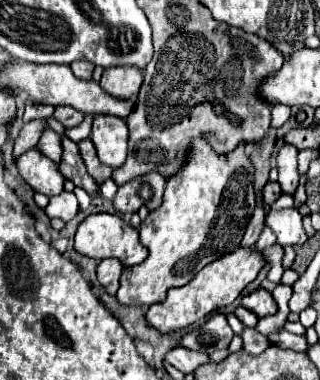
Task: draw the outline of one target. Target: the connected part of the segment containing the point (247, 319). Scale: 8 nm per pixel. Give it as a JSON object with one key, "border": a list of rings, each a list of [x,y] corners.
{"border":[[[236,307],[234,315],[240,319],[240,323],[242,323],[244,327],[254,327],[254,325],[258,323],[258,317],[256,317],[252,311],[244,309],[244,307]]]}

